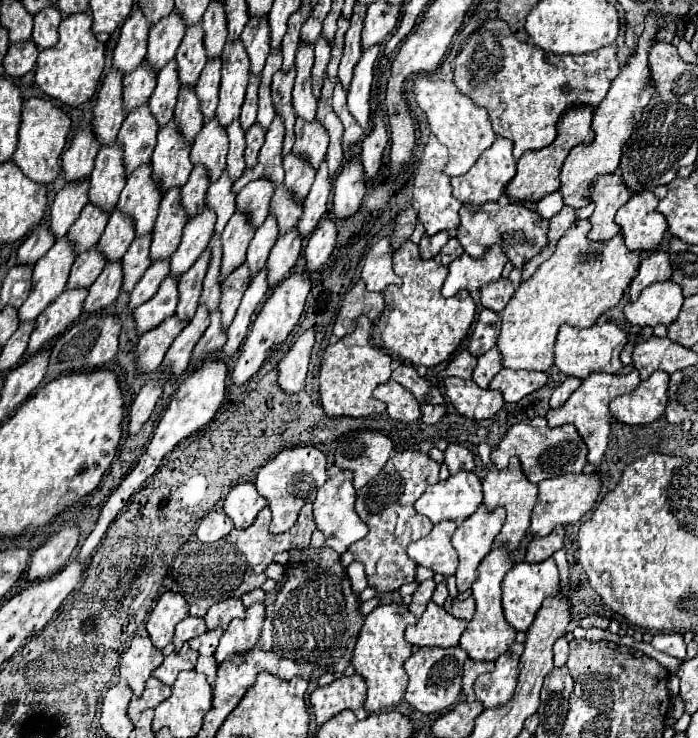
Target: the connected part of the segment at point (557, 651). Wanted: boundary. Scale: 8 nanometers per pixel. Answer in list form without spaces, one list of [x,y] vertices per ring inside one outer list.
[[[562,635],[554,643],[554,665],[564,665],[566,657],[568,657],[568,641],[566,641],[566,635]]]

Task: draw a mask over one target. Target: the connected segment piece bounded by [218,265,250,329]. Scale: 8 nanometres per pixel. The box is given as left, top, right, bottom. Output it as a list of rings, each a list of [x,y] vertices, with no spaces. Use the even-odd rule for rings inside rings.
[[[240,265],[222,283],[222,297],[220,297],[220,307],[218,307],[222,313],[222,329],[230,327],[248,283],[250,283],[250,273],[246,273],[246,265]]]

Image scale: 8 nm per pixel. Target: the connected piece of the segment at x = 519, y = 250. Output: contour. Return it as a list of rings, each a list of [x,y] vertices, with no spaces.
[[[490,201],[480,211],[472,211],[468,205],[462,205],[460,227],[456,237],[464,247],[464,251],[474,259],[482,259],[492,245],[500,245],[508,255],[508,259],[512,261],[512,265],[516,269],[524,269],[524,265],[546,247],[548,229],[550,229],[550,221],[540,217],[538,211],[532,211],[522,205],[512,205],[512,203],[500,207],[498,203]]]

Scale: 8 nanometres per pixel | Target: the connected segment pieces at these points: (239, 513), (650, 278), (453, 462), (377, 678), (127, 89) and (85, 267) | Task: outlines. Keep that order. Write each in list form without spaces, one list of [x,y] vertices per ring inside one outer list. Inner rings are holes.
[[[238,483],[236,487],[230,489],[224,501],[224,511],[234,521],[236,529],[244,529],[244,527],[250,527],[258,511],[266,505],[268,505],[266,499],[258,495],[252,483]]]
[[[656,251],[652,257],[642,259],[638,275],[630,283],[628,301],[636,301],[636,297],[640,297],[640,293],[642,293],[642,289],[652,285],[654,281],[666,281],[666,279],[670,279],[670,259],[668,259],[668,253]]]
[[[448,445],[444,455],[446,455],[444,463],[448,465],[450,475],[474,469],[474,455],[466,447],[462,447],[462,445]]]
[[[378,605],[370,615],[366,615],[364,625],[360,629],[358,641],[352,651],[352,665],[356,673],[360,673],[368,685],[368,699],[364,703],[364,709],[368,713],[390,709],[398,705],[404,697],[408,677],[402,669],[404,661],[412,655],[412,645],[404,637],[404,629],[410,624],[417,622],[416,617],[410,613],[406,605]]]
[[[146,63],[134,69],[134,73],[124,75],[124,95],[122,95],[124,113],[128,115],[136,107],[148,103],[150,93],[154,91],[154,85],[156,85],[156,75],[150,71]]]
[[[94,247],[80,253],[70,269],[66,289],[88,289],[98,279],[104,265],[106,265],[106,261],[102,261],[102,257],[98,257],[98,253],[94,253]]]

